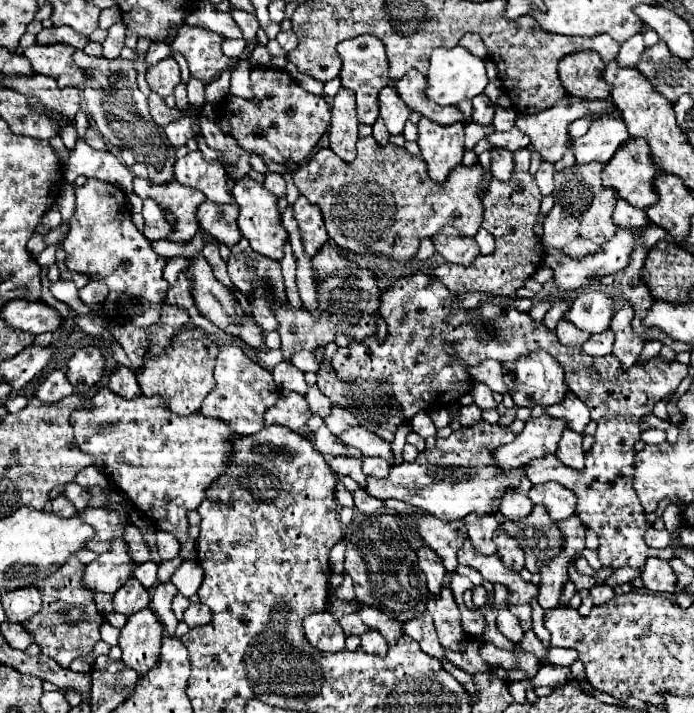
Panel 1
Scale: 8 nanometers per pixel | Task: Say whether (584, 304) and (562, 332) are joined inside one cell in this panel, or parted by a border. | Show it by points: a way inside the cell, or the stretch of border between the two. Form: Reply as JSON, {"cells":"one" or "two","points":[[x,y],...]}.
{"cells":"two","points":[[563,318],[565,321],[573,323],[581,331],[586,331],[590,334]]}

